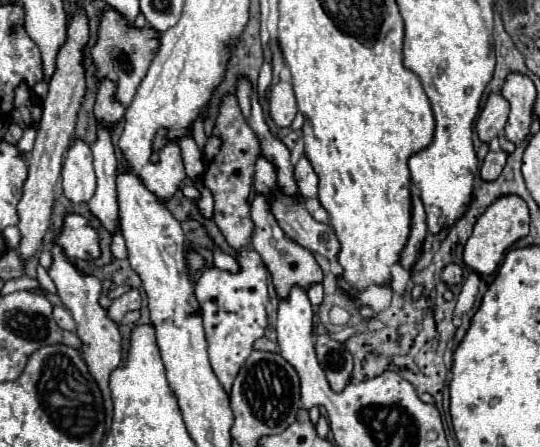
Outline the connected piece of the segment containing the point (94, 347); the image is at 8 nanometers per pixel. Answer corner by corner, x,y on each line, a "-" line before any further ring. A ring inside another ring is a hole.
53,244
51,256
53,256
53,264
49,268
49,276
57,286
59,298
63,300
63,304
69,308
69,312
73,314
73,318
77,322
77,334
83,340
83,348
81,348
83,358
85,358
85,362
89,366
89,372
97,380
103,398
105,398
105,414
111,416
113,402
111,402
111,394
109,394
109,374
117,366
121,366
121,336
119,336
117,324
107,316
107,310
99,306
101,280
91,276
91,274
83,274
71,262
71,258
67,258
67,254
61,250
61,246
57,246
57,244

